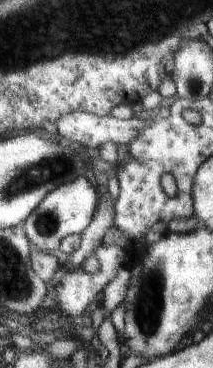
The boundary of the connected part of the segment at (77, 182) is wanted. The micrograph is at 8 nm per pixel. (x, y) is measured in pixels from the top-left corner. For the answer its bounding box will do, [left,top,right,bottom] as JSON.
[24,176,98,254]

